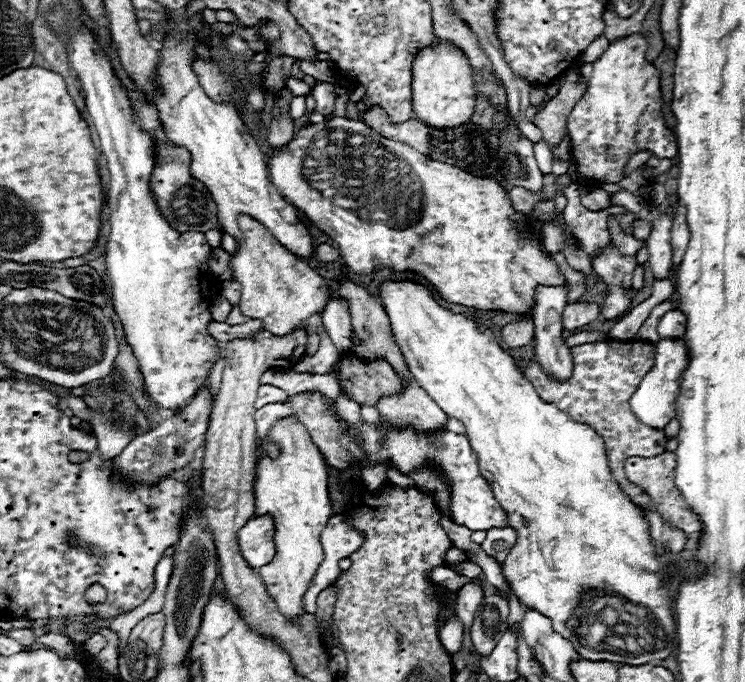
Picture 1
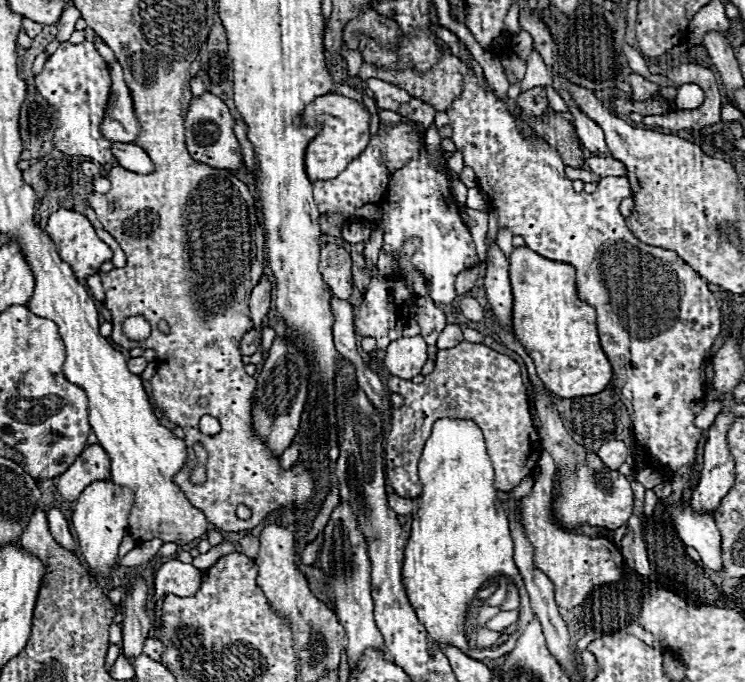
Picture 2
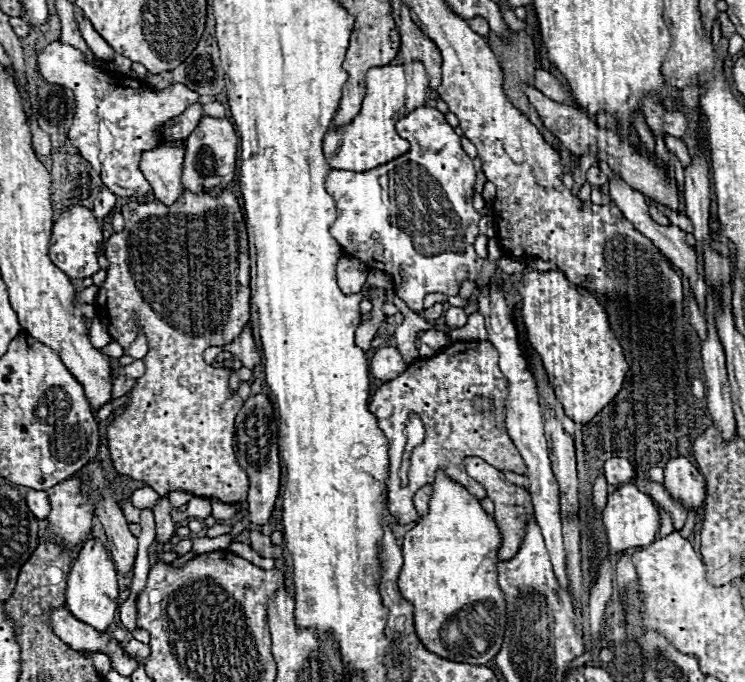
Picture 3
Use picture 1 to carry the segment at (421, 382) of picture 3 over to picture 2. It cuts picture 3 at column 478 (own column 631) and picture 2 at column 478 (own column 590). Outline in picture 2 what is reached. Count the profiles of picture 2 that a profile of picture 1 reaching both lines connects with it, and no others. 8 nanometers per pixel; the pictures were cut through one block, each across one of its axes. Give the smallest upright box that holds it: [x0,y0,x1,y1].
[386,342,540,498]

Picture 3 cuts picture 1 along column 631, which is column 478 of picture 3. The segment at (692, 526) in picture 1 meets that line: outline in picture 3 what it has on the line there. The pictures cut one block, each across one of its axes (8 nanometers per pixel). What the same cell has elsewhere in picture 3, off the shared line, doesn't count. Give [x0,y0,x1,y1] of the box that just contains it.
[464,456,534,562]

